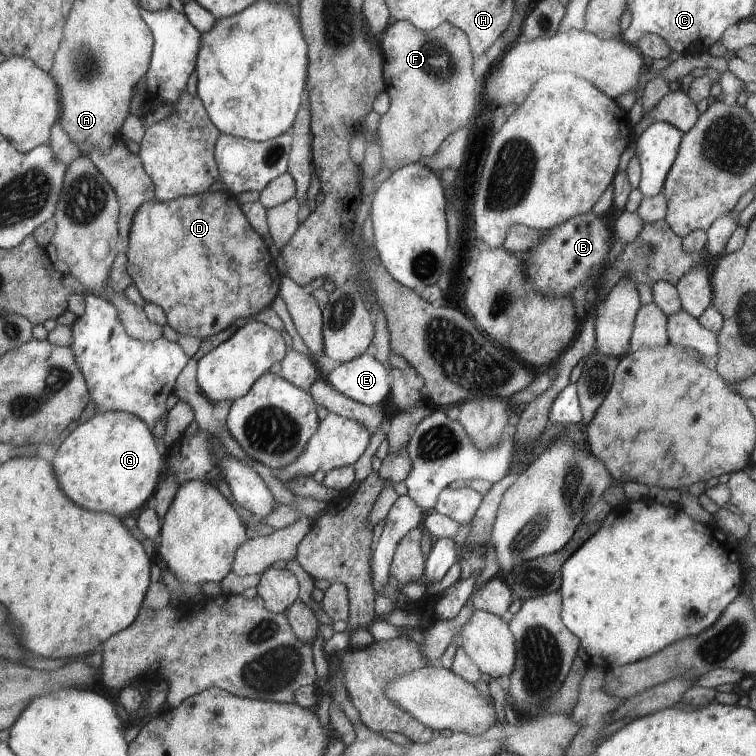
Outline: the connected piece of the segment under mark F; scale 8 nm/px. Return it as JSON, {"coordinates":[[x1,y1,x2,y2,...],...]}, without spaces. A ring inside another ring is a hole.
{"coordinates":[[407,21,394,22,381,35,381,53,384,54,385,92,390,96,390,109,380,116,376,135,380,138,381,168,396,170,436,154,454,130,470,124,470,118,476,112,476,78,472,72,470,40,450,22,444,22,430,31,420,30]]}

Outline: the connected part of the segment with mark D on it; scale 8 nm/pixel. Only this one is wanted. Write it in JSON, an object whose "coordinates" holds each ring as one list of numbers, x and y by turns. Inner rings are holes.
{"coordinates":[[226,190,185,195,170,201,146,202,135,215,126,240,128,274,146,303,160,306,167,324,181,336,201,340,228,329,237,319,247,321,278,296,280,272,262,240,242,214,237,196]]}

